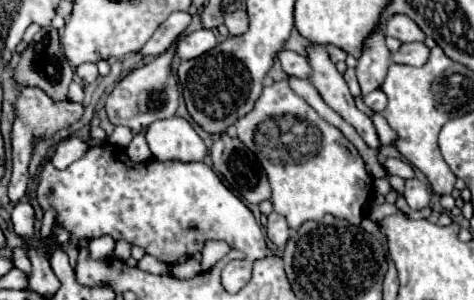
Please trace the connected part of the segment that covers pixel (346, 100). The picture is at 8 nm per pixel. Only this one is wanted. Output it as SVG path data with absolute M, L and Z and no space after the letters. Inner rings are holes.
M312 45L310 53L308 53L308 63L312 67L310 83L318 89L318 93L326 101L326 105L332 107L344 121L348 121L372 149L378 149L380 141L378 141L374 123L370 121L370 117L366 113L362 113L354 105L348 85L346 85L344 77L336 71L336 65L330 61L326 49L320 45Z

